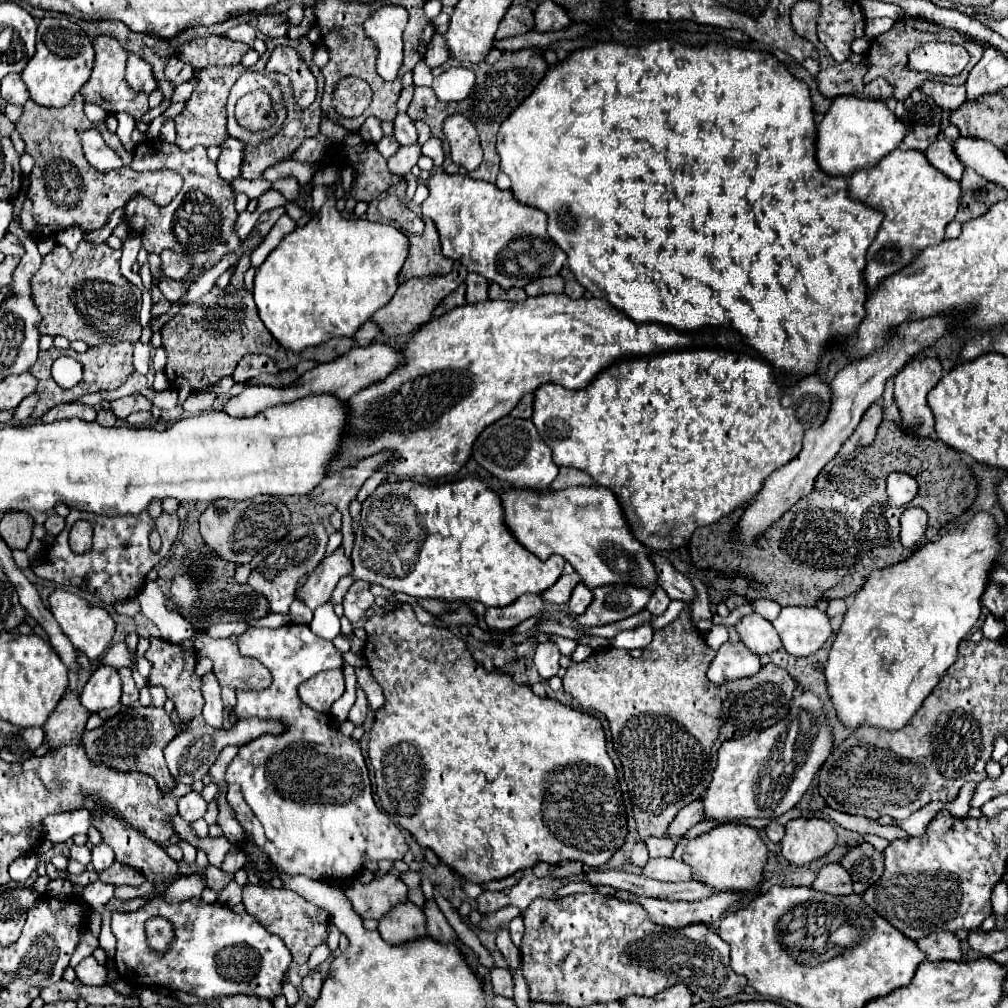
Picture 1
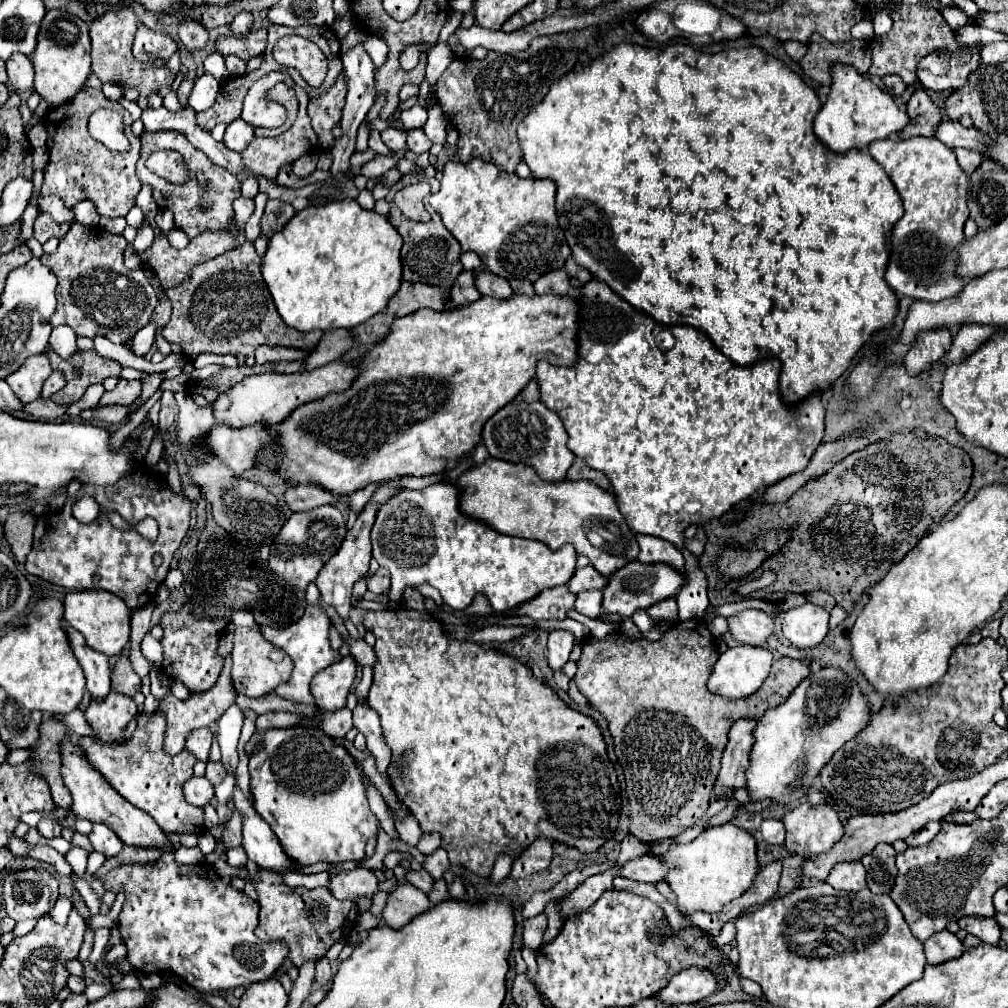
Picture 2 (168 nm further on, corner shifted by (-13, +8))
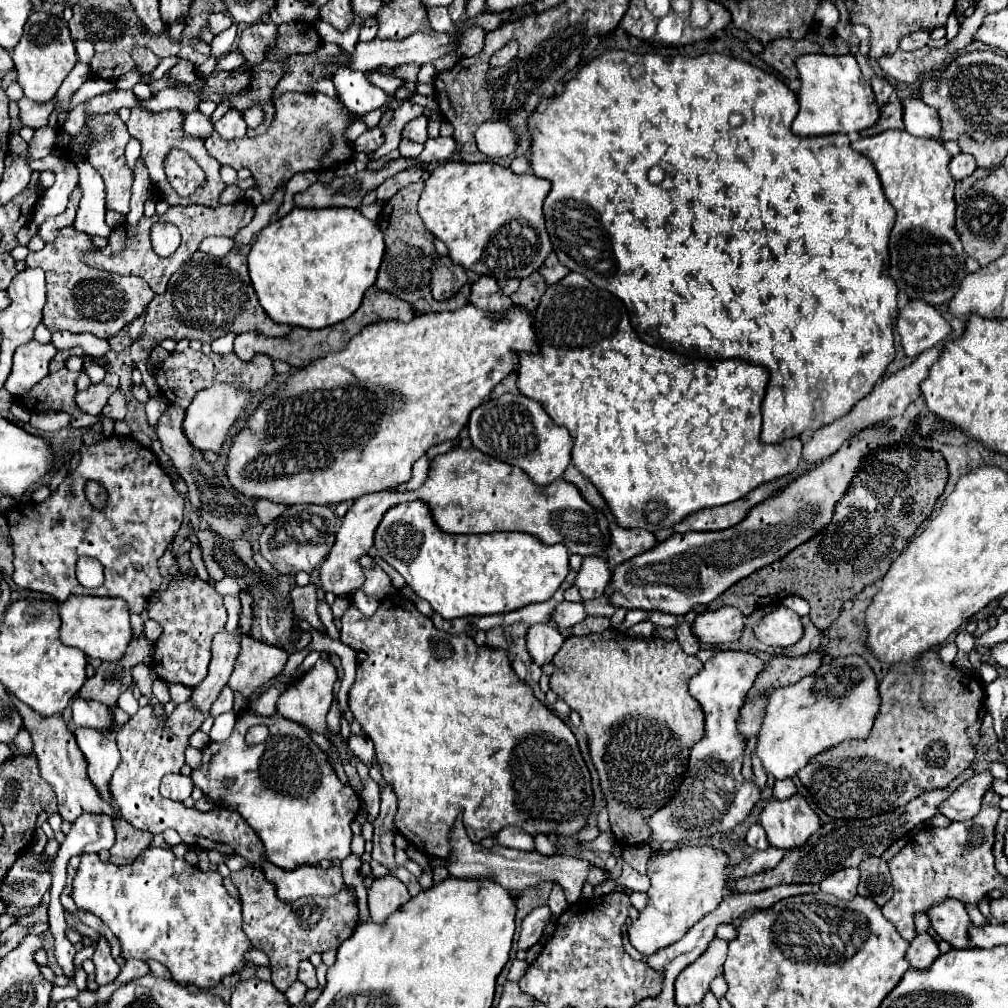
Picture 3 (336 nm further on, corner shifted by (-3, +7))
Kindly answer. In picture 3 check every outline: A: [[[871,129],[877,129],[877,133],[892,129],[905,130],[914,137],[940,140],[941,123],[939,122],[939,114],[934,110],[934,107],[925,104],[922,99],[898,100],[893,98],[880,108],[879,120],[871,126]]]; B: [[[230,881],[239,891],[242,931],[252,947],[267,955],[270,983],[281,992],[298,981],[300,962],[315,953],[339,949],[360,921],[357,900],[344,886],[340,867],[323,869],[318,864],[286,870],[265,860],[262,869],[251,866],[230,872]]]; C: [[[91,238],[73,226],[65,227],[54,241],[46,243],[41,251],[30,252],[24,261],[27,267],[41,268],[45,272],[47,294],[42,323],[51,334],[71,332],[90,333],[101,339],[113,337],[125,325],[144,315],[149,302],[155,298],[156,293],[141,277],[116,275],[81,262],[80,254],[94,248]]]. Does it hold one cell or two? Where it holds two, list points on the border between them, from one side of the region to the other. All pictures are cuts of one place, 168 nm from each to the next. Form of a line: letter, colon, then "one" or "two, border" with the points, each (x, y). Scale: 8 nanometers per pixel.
A: two, border (900, 100), (902, 115), (904, 129)
B: two, border (262, 869), (276, 896), (284, 901), (305, 895), (330, 896), (343, 885)
C: one

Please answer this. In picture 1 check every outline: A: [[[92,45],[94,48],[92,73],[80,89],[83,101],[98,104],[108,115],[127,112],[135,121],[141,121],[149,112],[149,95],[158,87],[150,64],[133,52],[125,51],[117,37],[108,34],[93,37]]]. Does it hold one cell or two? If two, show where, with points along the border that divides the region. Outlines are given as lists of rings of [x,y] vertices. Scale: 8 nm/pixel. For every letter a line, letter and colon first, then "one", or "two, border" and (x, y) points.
A: two, border (127, 52), (124, 61), (124, 78), (136, 91), (143, 91), (148, 95)

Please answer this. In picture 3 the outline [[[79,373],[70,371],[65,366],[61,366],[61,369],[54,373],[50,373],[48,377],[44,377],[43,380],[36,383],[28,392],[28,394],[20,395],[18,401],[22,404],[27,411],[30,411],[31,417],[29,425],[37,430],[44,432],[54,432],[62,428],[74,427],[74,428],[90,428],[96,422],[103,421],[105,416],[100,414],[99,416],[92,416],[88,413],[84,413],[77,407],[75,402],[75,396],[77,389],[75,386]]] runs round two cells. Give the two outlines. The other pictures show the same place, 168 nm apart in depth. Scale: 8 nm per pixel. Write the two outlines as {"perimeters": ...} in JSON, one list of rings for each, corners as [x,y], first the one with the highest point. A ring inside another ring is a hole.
{"perimeters":[[[[65,366],[36,383],[28,394],[20,395],[18,401],[31,413],[63,412],[71,416],[71,427],[90,428],[96,422],[103,421],[105,416],[92,416],[77,407],[75,386],[79,373],[70,371]]],[[[41,412],[41,413],[32,413],[29,425],[36,428],[37,430],[44,432],[54,432],[62,428],[68,428],[71,425],[71,416],[63,412]]]]}

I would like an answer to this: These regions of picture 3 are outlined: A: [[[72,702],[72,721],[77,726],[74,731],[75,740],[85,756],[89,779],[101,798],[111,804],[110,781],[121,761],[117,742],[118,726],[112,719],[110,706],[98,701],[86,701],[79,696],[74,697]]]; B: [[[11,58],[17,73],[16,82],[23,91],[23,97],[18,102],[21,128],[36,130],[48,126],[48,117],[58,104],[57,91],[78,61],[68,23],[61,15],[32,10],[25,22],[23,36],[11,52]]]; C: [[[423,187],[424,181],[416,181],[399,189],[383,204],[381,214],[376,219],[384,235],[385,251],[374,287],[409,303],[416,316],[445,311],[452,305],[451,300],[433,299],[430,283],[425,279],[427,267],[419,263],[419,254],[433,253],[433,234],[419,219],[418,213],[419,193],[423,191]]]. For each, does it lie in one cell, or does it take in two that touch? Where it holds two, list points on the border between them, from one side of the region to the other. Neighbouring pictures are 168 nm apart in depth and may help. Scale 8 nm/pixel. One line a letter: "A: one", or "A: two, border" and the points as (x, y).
A: two, border (114, 723), (104, 733), (96, 728), (77, 728)
B: two, border (23, 96), (36, 101), (55, 98)
C: one

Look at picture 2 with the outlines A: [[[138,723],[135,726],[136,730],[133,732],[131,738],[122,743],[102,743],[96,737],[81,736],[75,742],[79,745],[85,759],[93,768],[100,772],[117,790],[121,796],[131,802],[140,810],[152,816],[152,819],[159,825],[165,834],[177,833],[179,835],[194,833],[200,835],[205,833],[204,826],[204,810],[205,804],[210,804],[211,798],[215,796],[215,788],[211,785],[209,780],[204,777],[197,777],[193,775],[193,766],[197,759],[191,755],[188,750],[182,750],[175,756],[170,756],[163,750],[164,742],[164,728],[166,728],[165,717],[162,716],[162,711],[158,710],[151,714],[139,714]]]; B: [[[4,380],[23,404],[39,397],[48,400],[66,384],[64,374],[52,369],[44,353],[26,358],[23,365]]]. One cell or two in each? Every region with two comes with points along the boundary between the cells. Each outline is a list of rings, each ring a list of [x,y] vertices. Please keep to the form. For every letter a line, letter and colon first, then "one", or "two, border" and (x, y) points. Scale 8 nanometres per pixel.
A: two, border (192, 774), (183, 784), (182, 794), (190, 803), (201, 808)
B: two, border (53, 370), (44, 380), (39, 392), (40, 396)

